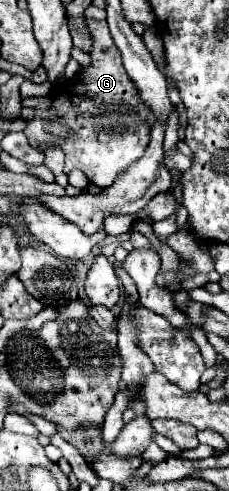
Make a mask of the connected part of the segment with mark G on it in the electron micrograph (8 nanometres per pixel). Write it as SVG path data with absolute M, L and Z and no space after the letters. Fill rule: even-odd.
M87 20L89 32L93 36L93 50L91 50L91 60L93 64L87 68L81 68L79 74L75 76L75 80L71 82L73 88L73 100L65 94L57 94L53 98L53 108L47 112L35 110L35 118L25 126L25 134L31 142L31 146L37 144L59 144L65 152L65 174L73 172L73 170L81 170L91 184L95 184L97 188L109 188L113 184L113 180L129 166L133 164L137 158L143 156L149 138L147 134L151 134L151 128L155 124L155 116L153 112L141 102L139 92L135 88L135 84L131 82L131 78L127 76L123 64L121 64L121 52L117 50L117 46L113 46L113 38L109 34L109 26L107 22L99 22L99 20ZM47 122L63 122L71 128L71 134L67 140L57 140L51 134L45 132L45 124Z

